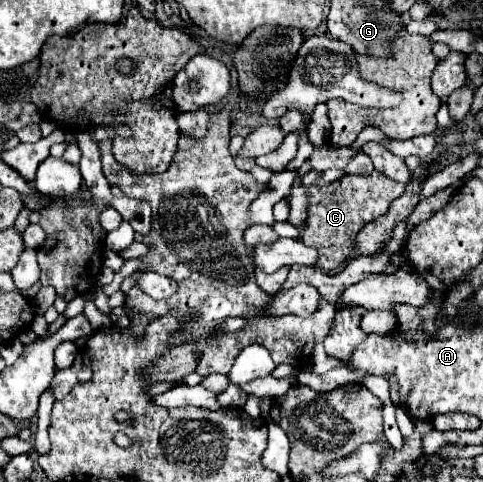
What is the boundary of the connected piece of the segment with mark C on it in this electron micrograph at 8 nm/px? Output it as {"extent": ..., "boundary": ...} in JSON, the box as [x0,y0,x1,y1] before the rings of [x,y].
{"extent":[303,170,405,272],"boundary":[[[373,170],[367,176],[345,174],[343,178],[331,182],[329,186],[311,184],[311,186],[303,186],[303,190],[307,196],[307,210],[309,210],[307,228],[303,232],[303,244],[317,248],[319,252],[315,264],[317,268],[325,272],[333,272],[349,258],[349,252],[353,248],[353,236],[357,236],[357,232],[365,224],[383,216],[389,210],[391,202],[405,192],[405,184],[395,182],[385,174]]]}

